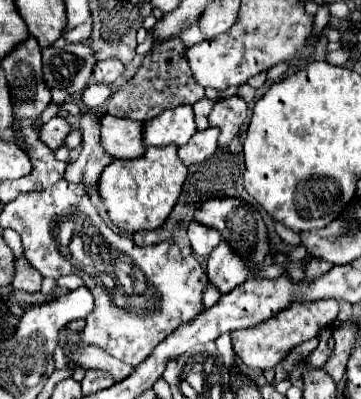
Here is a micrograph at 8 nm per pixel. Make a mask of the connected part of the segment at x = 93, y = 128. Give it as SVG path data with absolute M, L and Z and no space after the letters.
M82 116L80 130L84 136L84 148L82 154L76 162L68 164L64 178L68 182L88 182L94 184L98 182L102 170L110 164L110 156L106 156L102 144L100 144L100 120L94 116Z

